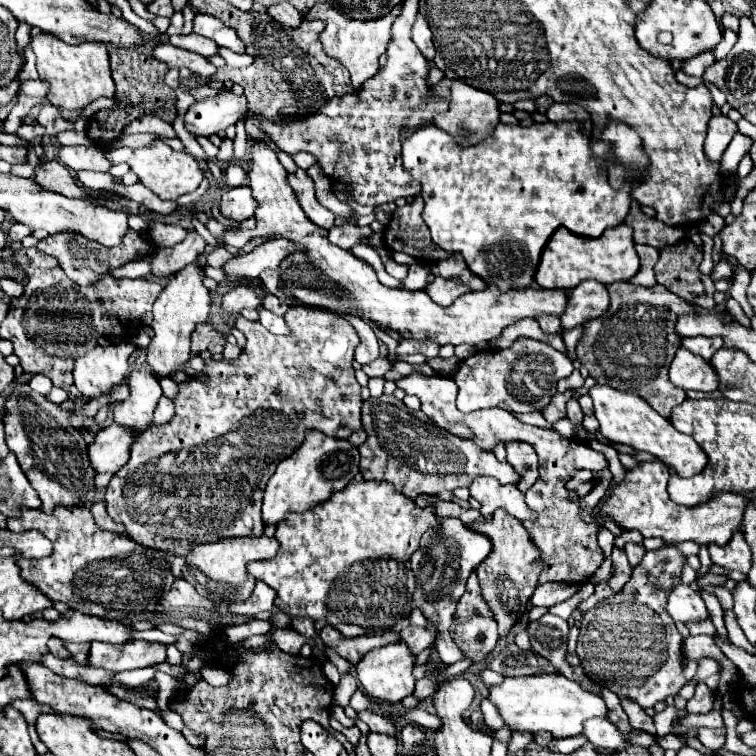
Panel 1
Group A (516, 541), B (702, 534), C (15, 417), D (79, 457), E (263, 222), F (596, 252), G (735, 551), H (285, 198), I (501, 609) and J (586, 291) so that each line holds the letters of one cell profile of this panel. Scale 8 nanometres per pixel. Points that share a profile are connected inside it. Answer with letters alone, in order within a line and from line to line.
A I
B
C D
E H
F
G
J

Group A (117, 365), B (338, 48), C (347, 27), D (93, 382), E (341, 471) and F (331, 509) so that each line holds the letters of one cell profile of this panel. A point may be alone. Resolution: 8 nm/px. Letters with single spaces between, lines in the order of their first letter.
A D
B C
E
F

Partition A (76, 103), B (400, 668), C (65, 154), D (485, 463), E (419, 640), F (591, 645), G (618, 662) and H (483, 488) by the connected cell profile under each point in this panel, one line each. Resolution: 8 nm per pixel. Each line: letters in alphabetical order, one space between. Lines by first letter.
A
B
C
D
E
F G
H

